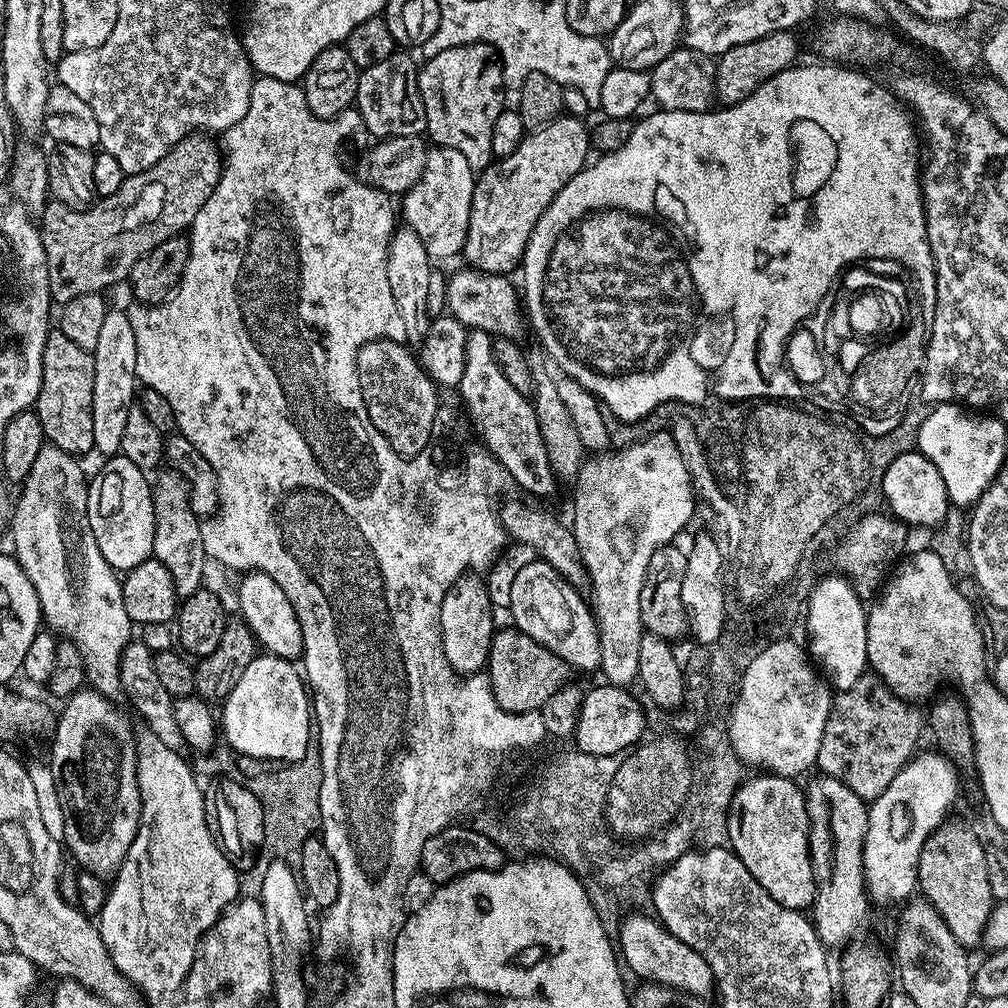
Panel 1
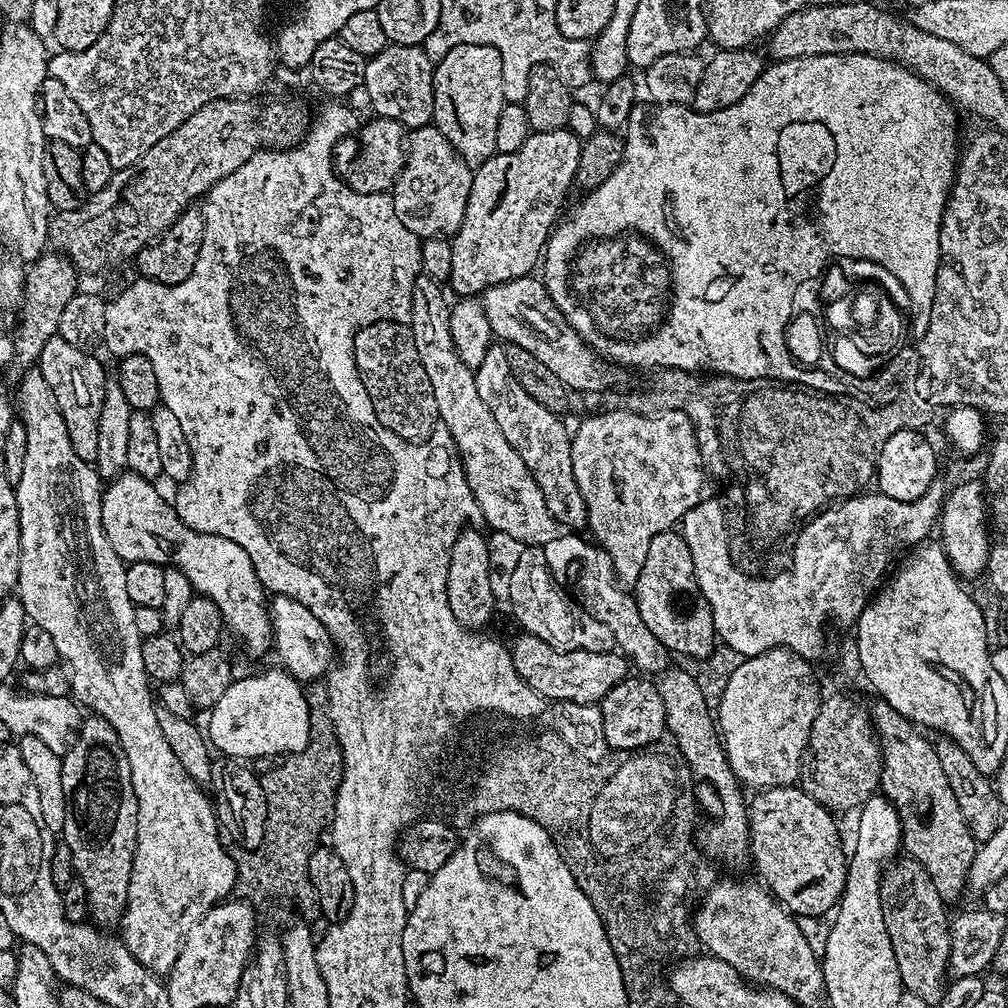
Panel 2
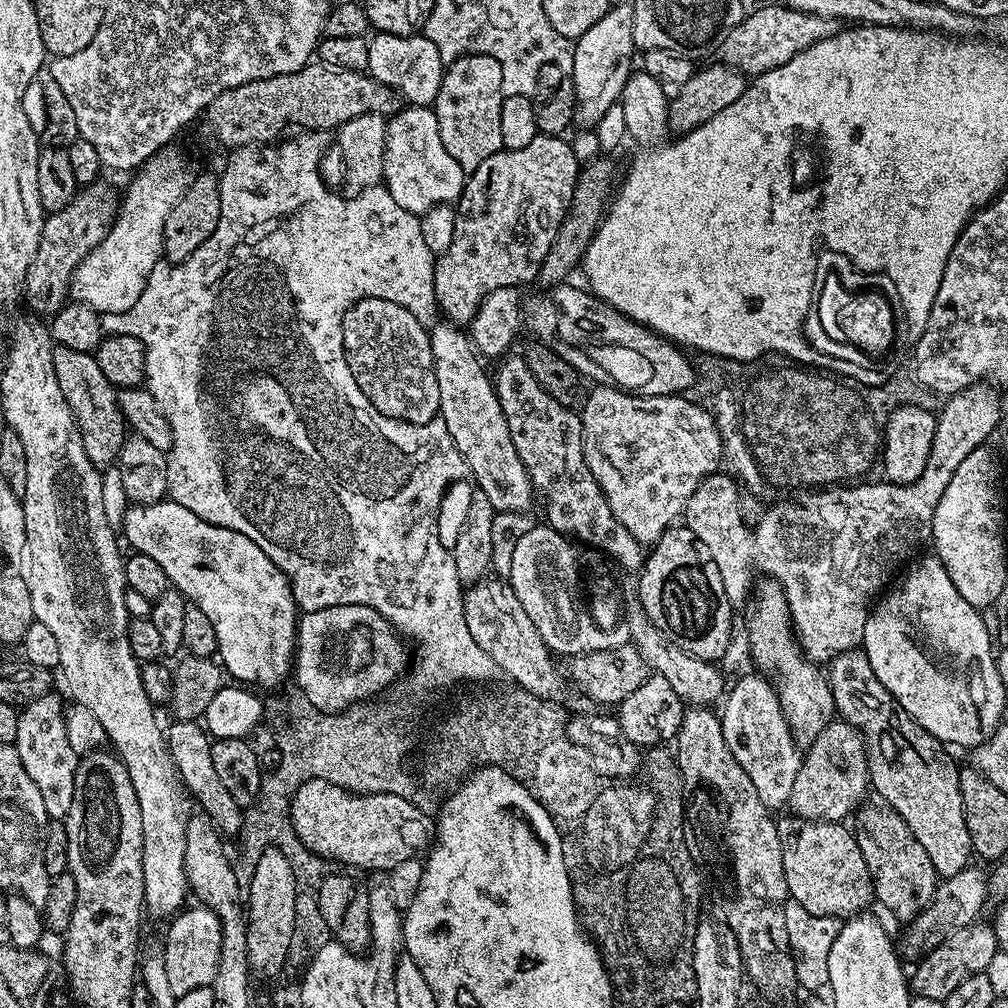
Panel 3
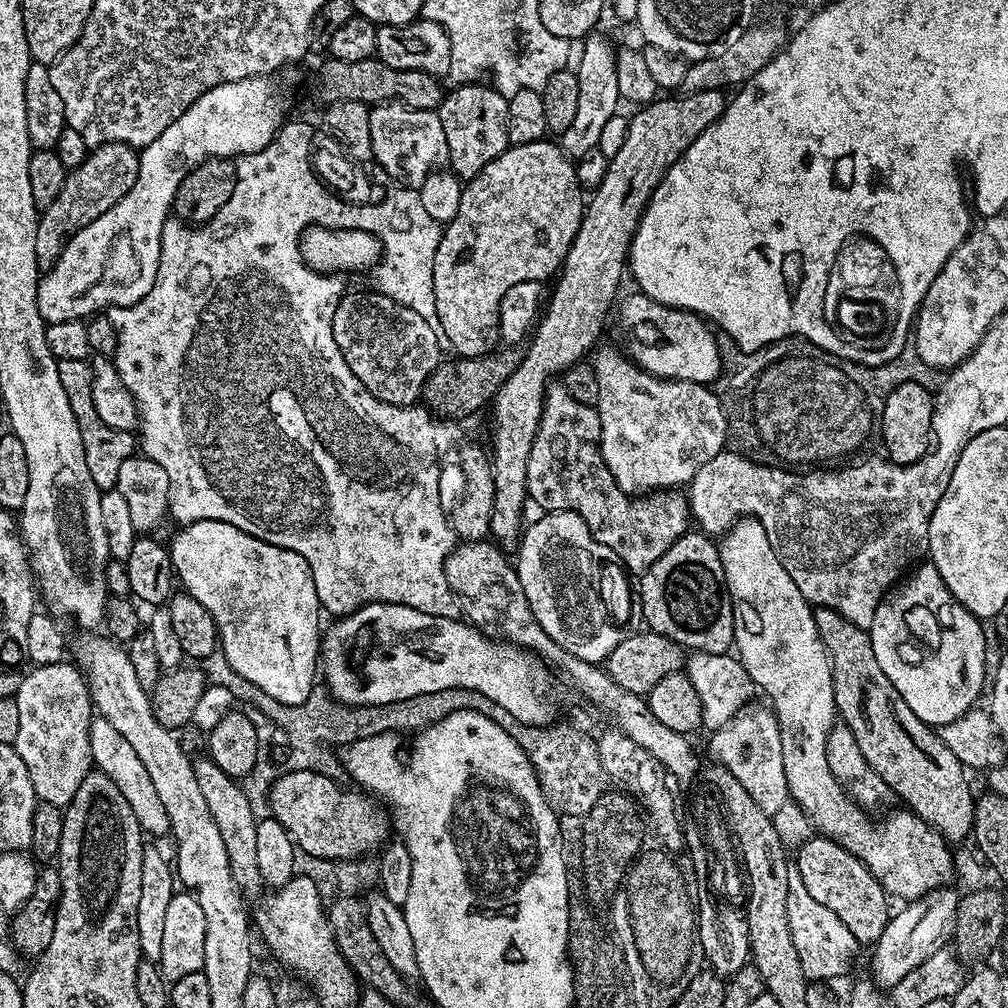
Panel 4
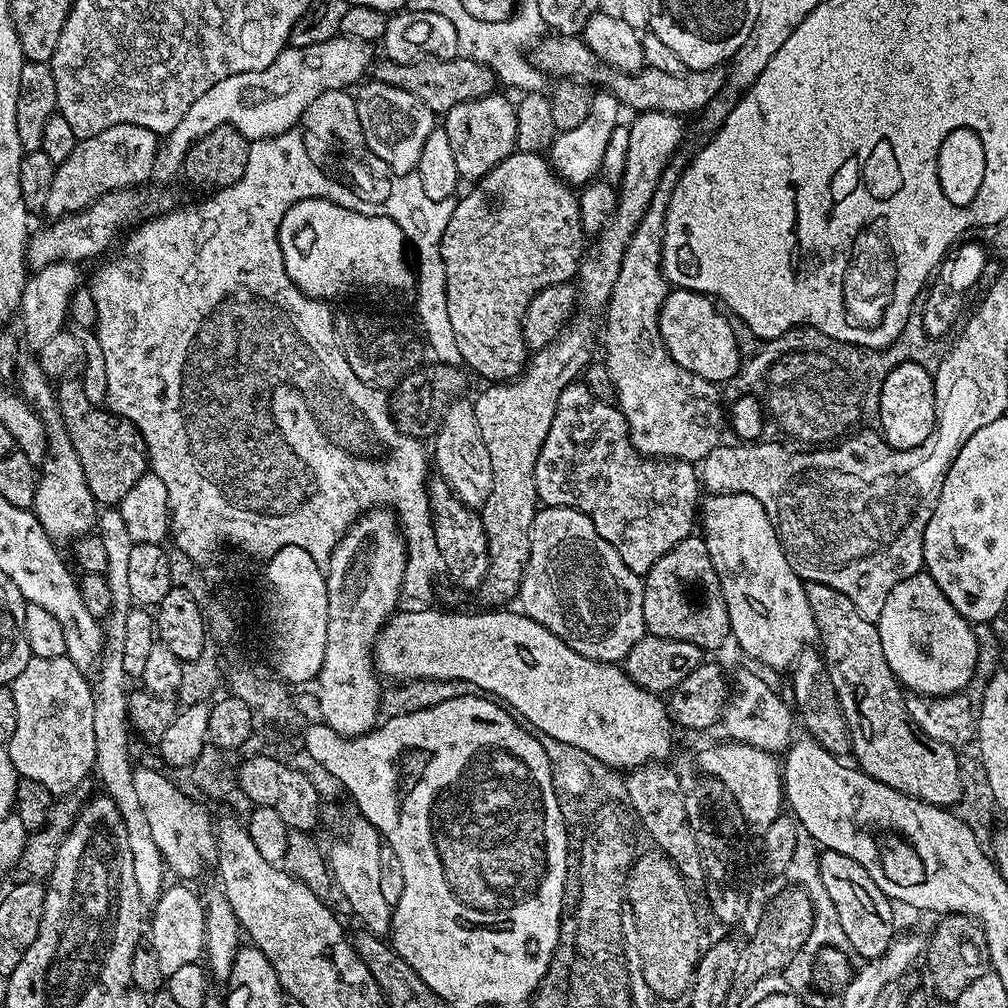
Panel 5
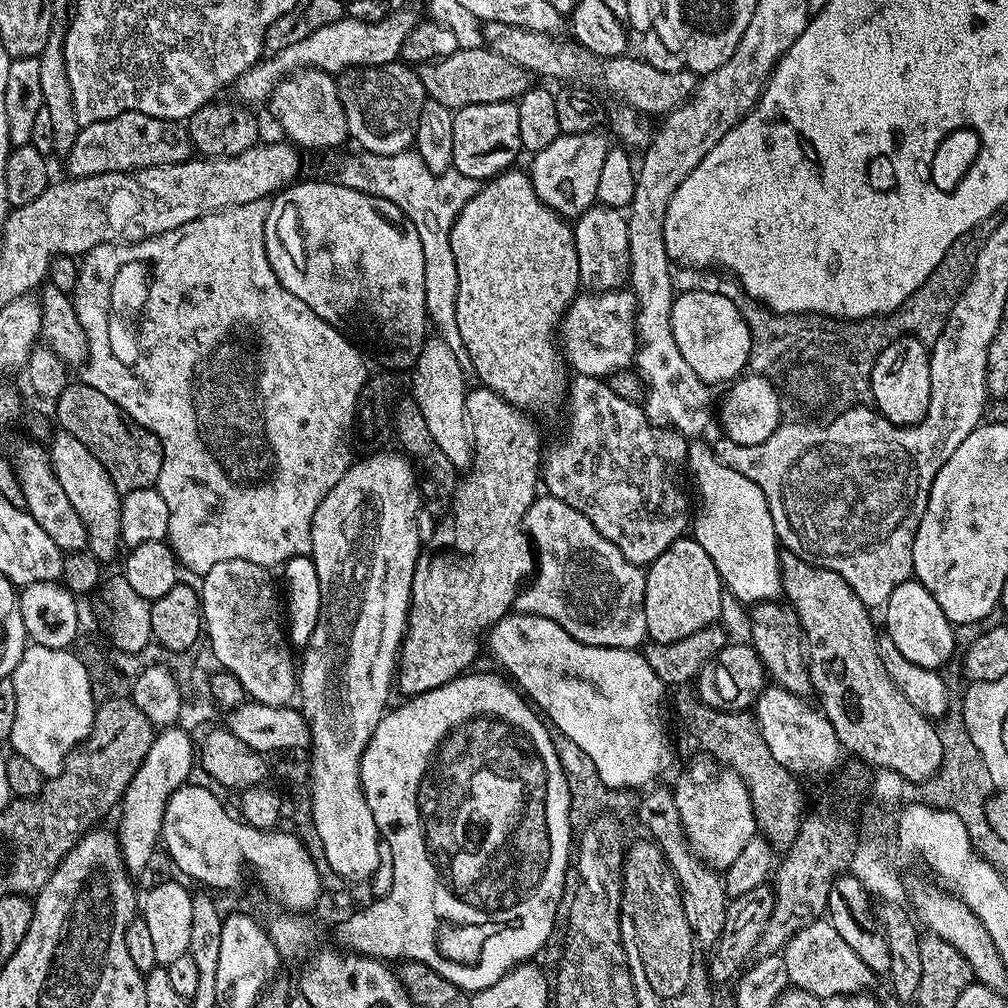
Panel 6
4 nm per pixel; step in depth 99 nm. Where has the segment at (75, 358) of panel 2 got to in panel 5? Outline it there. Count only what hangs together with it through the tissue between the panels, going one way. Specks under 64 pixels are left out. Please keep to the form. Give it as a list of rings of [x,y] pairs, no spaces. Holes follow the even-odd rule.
[[[79,378],[61,380],[55,385],[55,390],[56,408],[66,426],[66,434],[70,434],[78,462],[82,462],[90,494],[96,499],[97,505],[120,505],[122,498],[130,494],[134,482],[138,482],[138,478],[142,478],[150,468],[148,448],[142,434],[123,416],[117,416],[90,402]]]

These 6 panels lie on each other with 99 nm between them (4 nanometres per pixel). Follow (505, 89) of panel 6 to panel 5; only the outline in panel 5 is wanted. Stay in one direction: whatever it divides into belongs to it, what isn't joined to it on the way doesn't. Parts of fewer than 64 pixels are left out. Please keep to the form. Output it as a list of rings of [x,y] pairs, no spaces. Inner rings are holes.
[[[387,58],[381,61],[381,64],[379,61],[375,65],[375,79],[386,82],[390,86],[398,86],[398,90],[406,90],[406,94],[414,94],[414,98],[418,98],[418,102],[422,102],[434,114],[447,114],[450,109],[462,102],[493,95],[495,88],[492,87],[497,87],[498,84],[489,68],[463,58],[415,60],[409,64],[399,64]]]

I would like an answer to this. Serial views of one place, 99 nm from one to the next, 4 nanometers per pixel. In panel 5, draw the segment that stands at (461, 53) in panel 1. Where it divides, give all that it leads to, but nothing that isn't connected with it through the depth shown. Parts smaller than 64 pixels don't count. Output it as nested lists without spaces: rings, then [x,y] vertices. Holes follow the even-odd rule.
[[[493,94],[454,106],[443,117],[442,127],[450,138],[451,152],[459,179],[475,182],[482,179],[498,162],[516,151],[516,106],[510,99]]]

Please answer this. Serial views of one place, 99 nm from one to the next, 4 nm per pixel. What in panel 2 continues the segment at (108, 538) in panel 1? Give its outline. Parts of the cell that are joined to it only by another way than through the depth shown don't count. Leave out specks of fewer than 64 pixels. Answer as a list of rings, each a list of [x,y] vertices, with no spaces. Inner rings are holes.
[[[125,470],[119,477],[111,481],[103,489],[100,501],[102,502],[102,530],[106,530],[106,538],[110,538],[110,546],[114,546],[114,554],[128,564],[134,562],[154,562],[164,566],[171,565],[184,572],[186,578],[192,583],[196,594],[210,598],[214,606],[224,619],[224,627],[229,633],[240,639],[240,644],[252,656],[260,656],[264,651],[273,647],[272,613],[269,601],[266,599],[266,589],[259,580],[254,562],[242,546],[230,542],[228,538],[195,532],[193,528],[184,524],[182,518],[176,513],[171,503],[164,501],[162,493],[156,489],[153,481],[142,478],[138,474]]]

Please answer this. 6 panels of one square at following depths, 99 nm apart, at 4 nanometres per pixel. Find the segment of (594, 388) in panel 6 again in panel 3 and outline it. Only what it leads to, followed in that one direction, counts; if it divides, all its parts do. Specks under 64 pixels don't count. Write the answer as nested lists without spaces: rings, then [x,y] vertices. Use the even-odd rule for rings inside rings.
[[[507,355],[499,361],[500,369],[494,372],[496,397],[506,414],[510,438],[522,466],[526,466],[535,495],[544,503],[547,523],[557,532],[563,532],[577,541],[585,540],[593,549],[609,552],[624,568],[643,569],[646,559],[645,545],[640,544],[612,516],[610,506],[594,478],[584,457],[584,427],[573,409],[562,406],[538,382],[523,355]]]

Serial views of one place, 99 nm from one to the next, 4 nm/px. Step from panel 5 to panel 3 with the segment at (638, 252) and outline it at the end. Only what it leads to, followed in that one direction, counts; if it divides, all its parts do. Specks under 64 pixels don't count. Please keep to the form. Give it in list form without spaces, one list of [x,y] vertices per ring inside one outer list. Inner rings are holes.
[[[604,382],[603,384],[601,388],[595,389],[593,387],[589,391],[584,407],[579,413],[580,421],[584,427],[584,457],[586,458],[586,466],[590,466],[590,474],[594,474],[594,478],[598,482],[598,486],[602,490],[606,502],[610,506],[612,516],[618,518],[618,522],[622,522],[622,526],[626,526],[626,530],[630,530],[630,534],[634,534],[636,541],[645,546],[651,546],[656,543],[656,539],[667,528],[673,527],[681,519],[683,510],[688,505],[690,494],[694,494],[694,490],[698,490],[698,486],[702,481],[721,467],[724,450],[720,427],[716,423],[715,417],[707,409],[703,408],[696,400],[689,398],[687,395],[635,396],[633,392],[624,392],[620,388],[613,387],[608,382]]]

